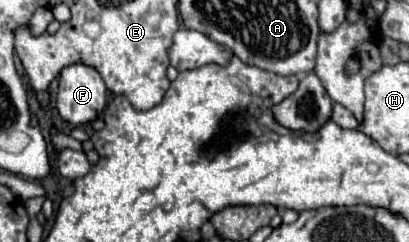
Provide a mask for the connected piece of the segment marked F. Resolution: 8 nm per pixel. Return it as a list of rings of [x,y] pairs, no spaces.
[[[69,64],[59,74],[57,110],[73,126],[93,122],[107,104],[107,88],[97,68]]]

